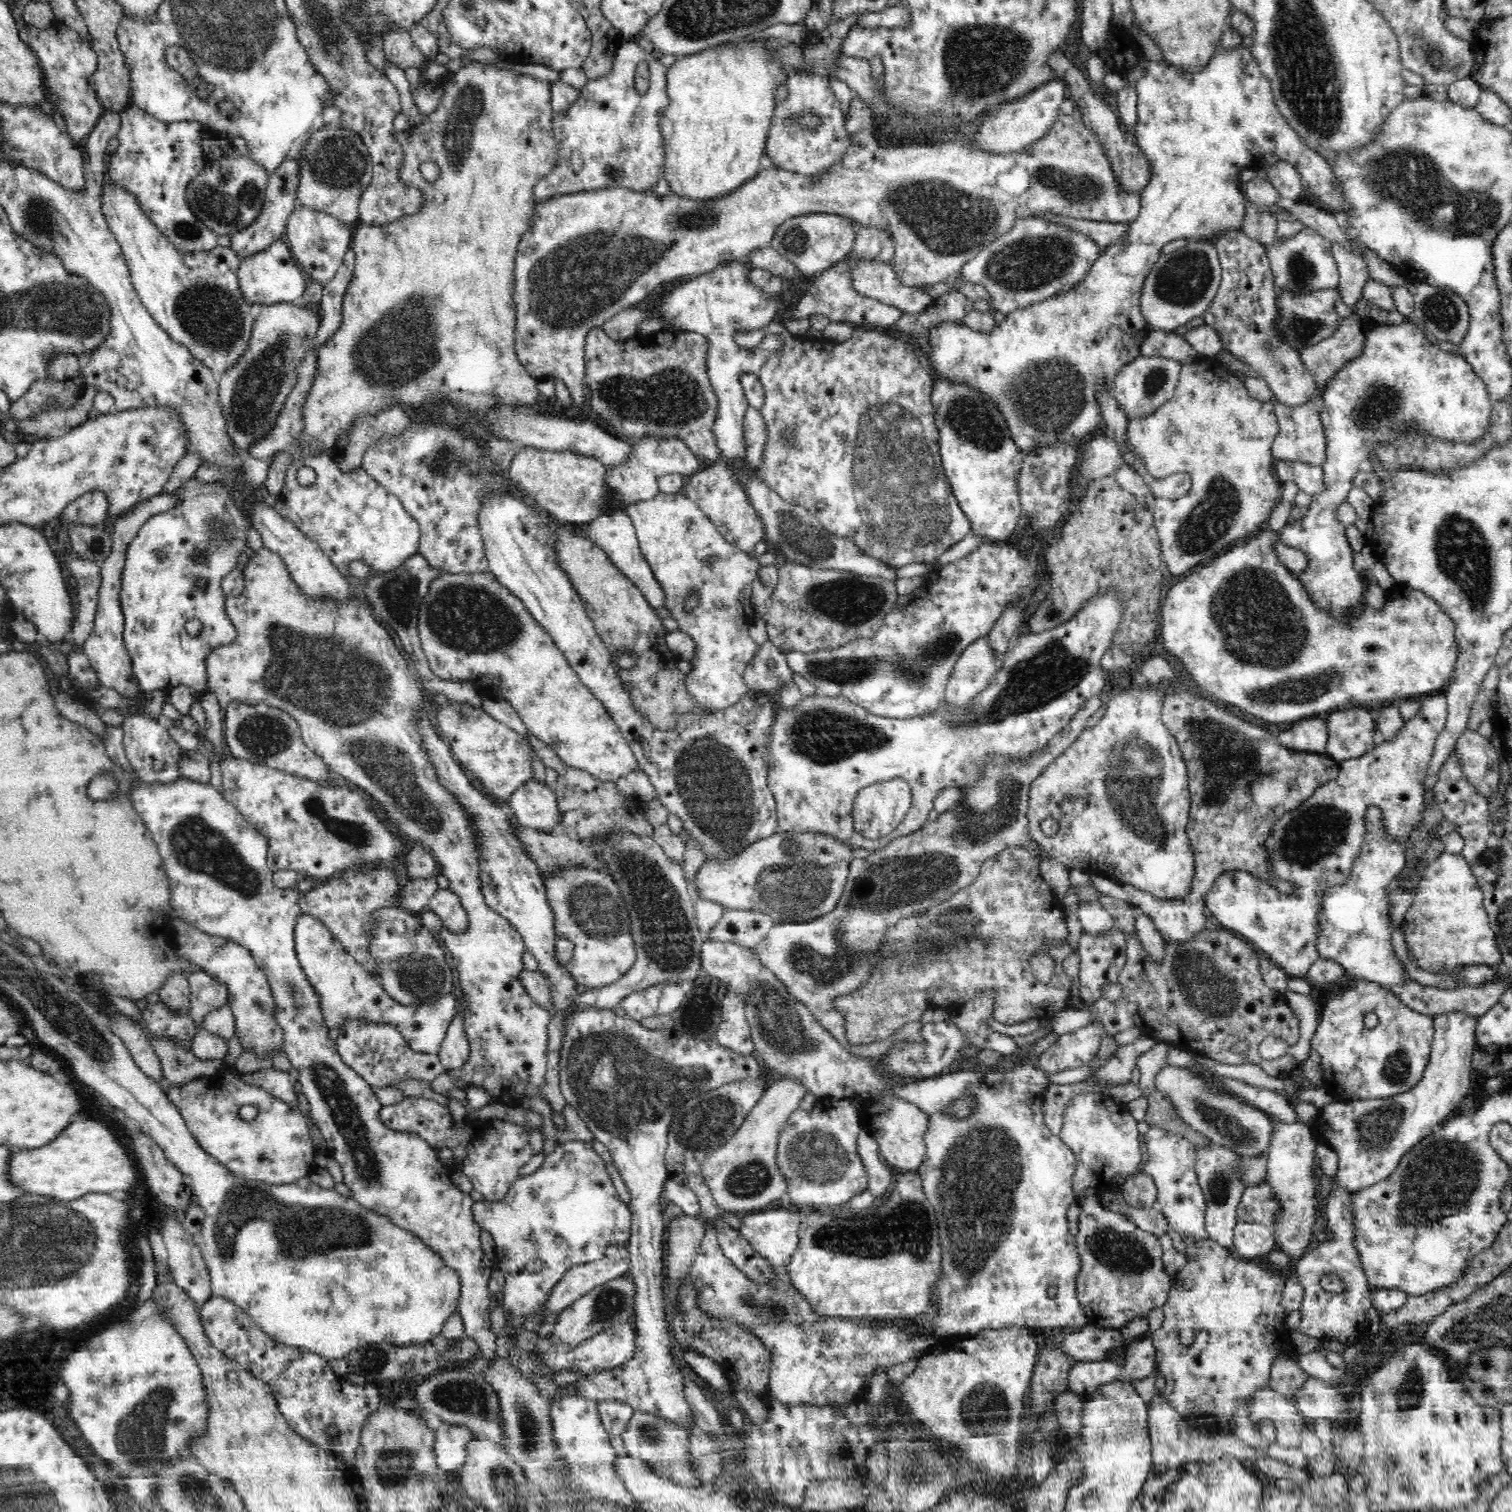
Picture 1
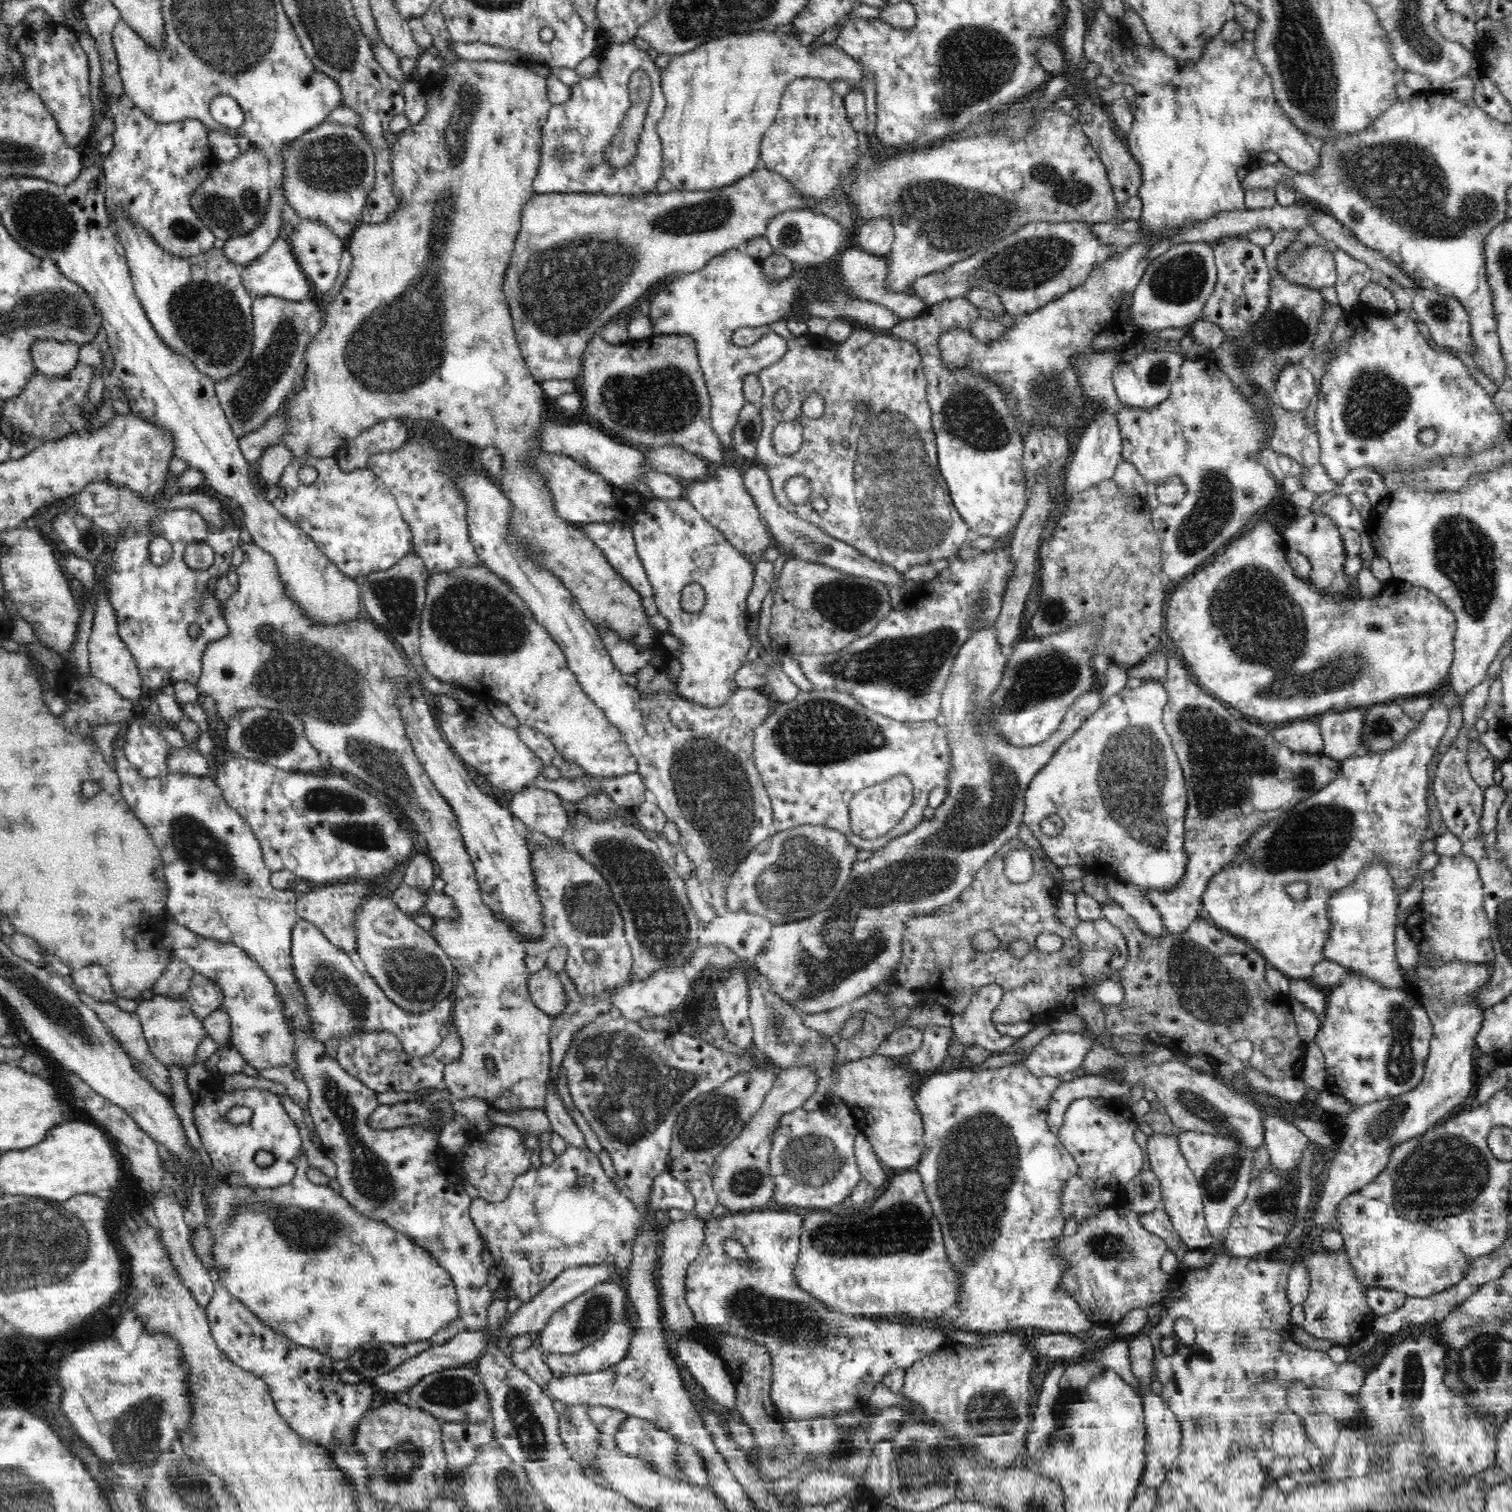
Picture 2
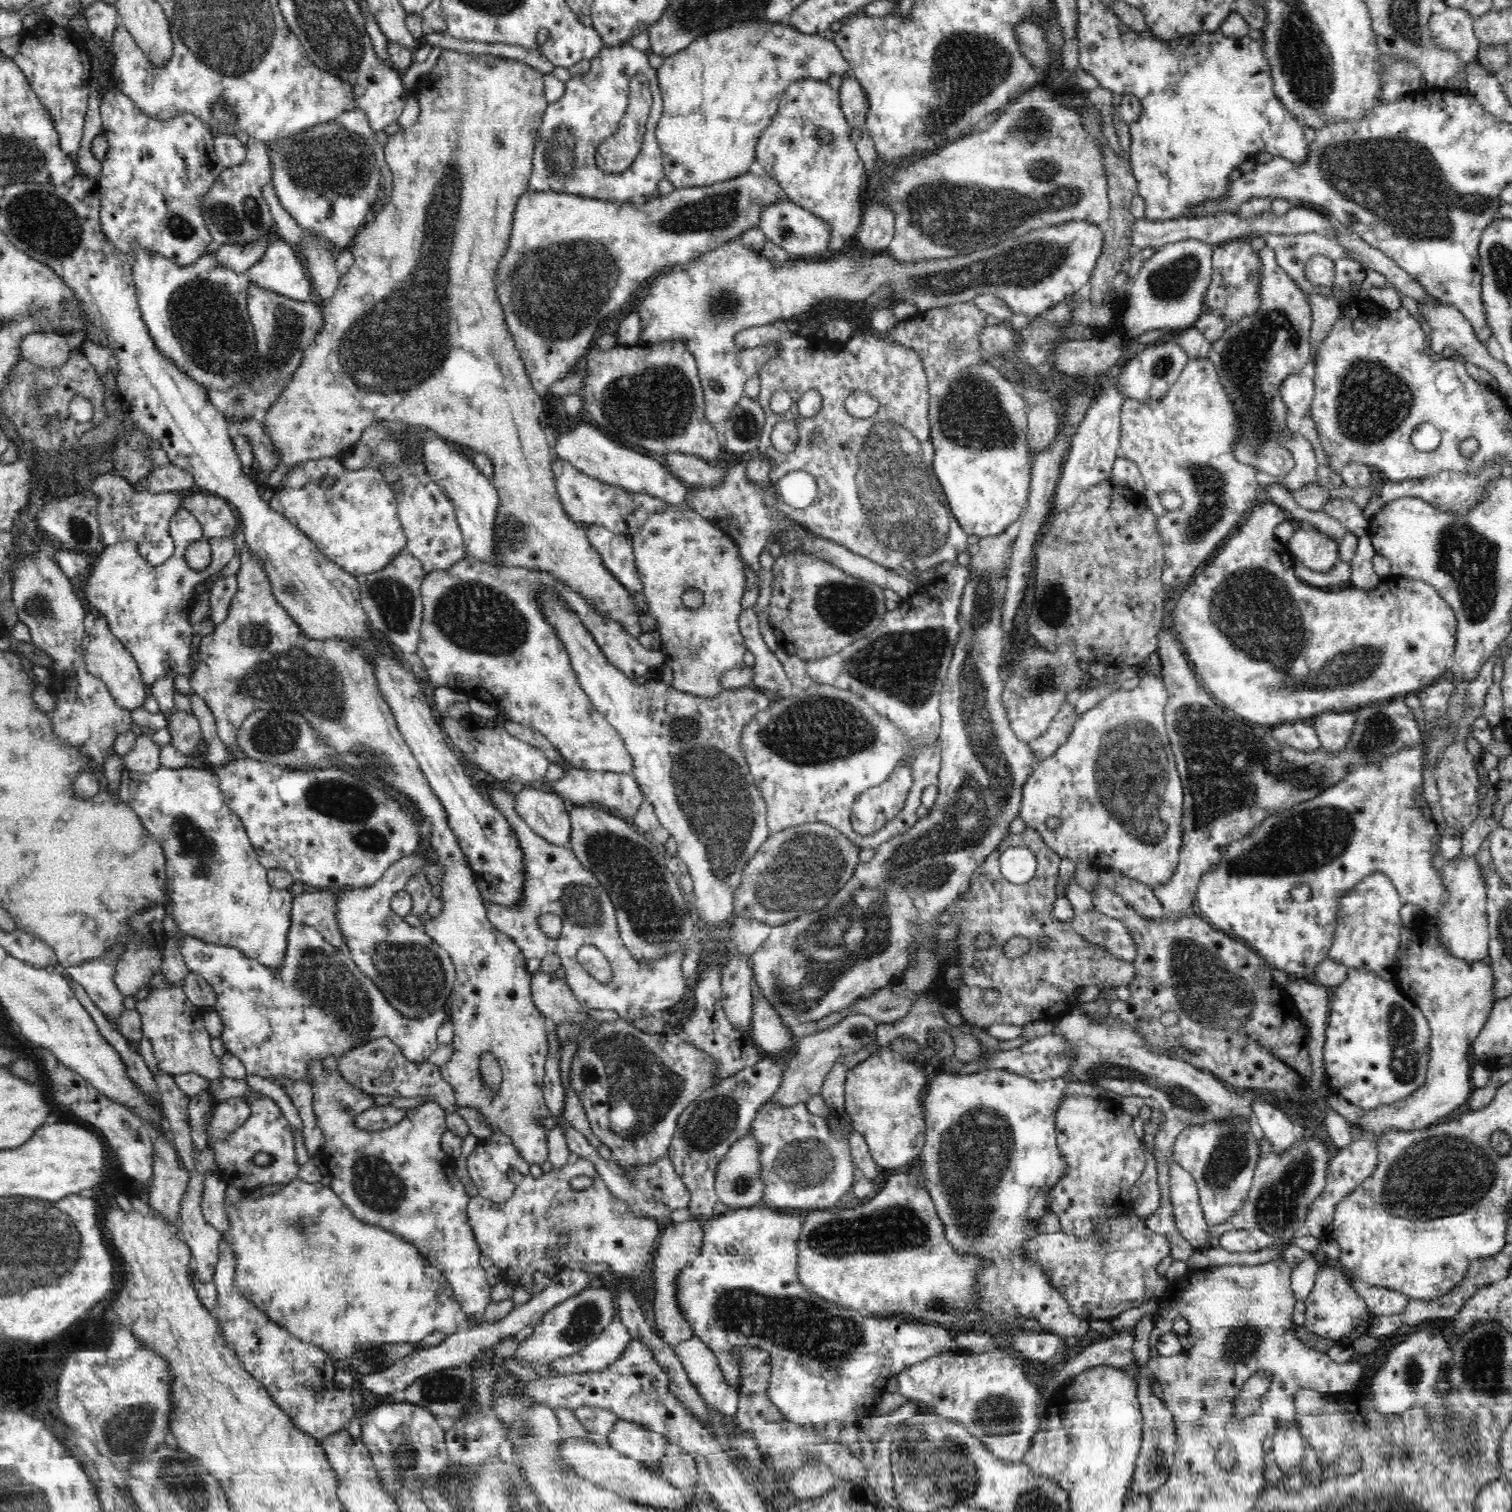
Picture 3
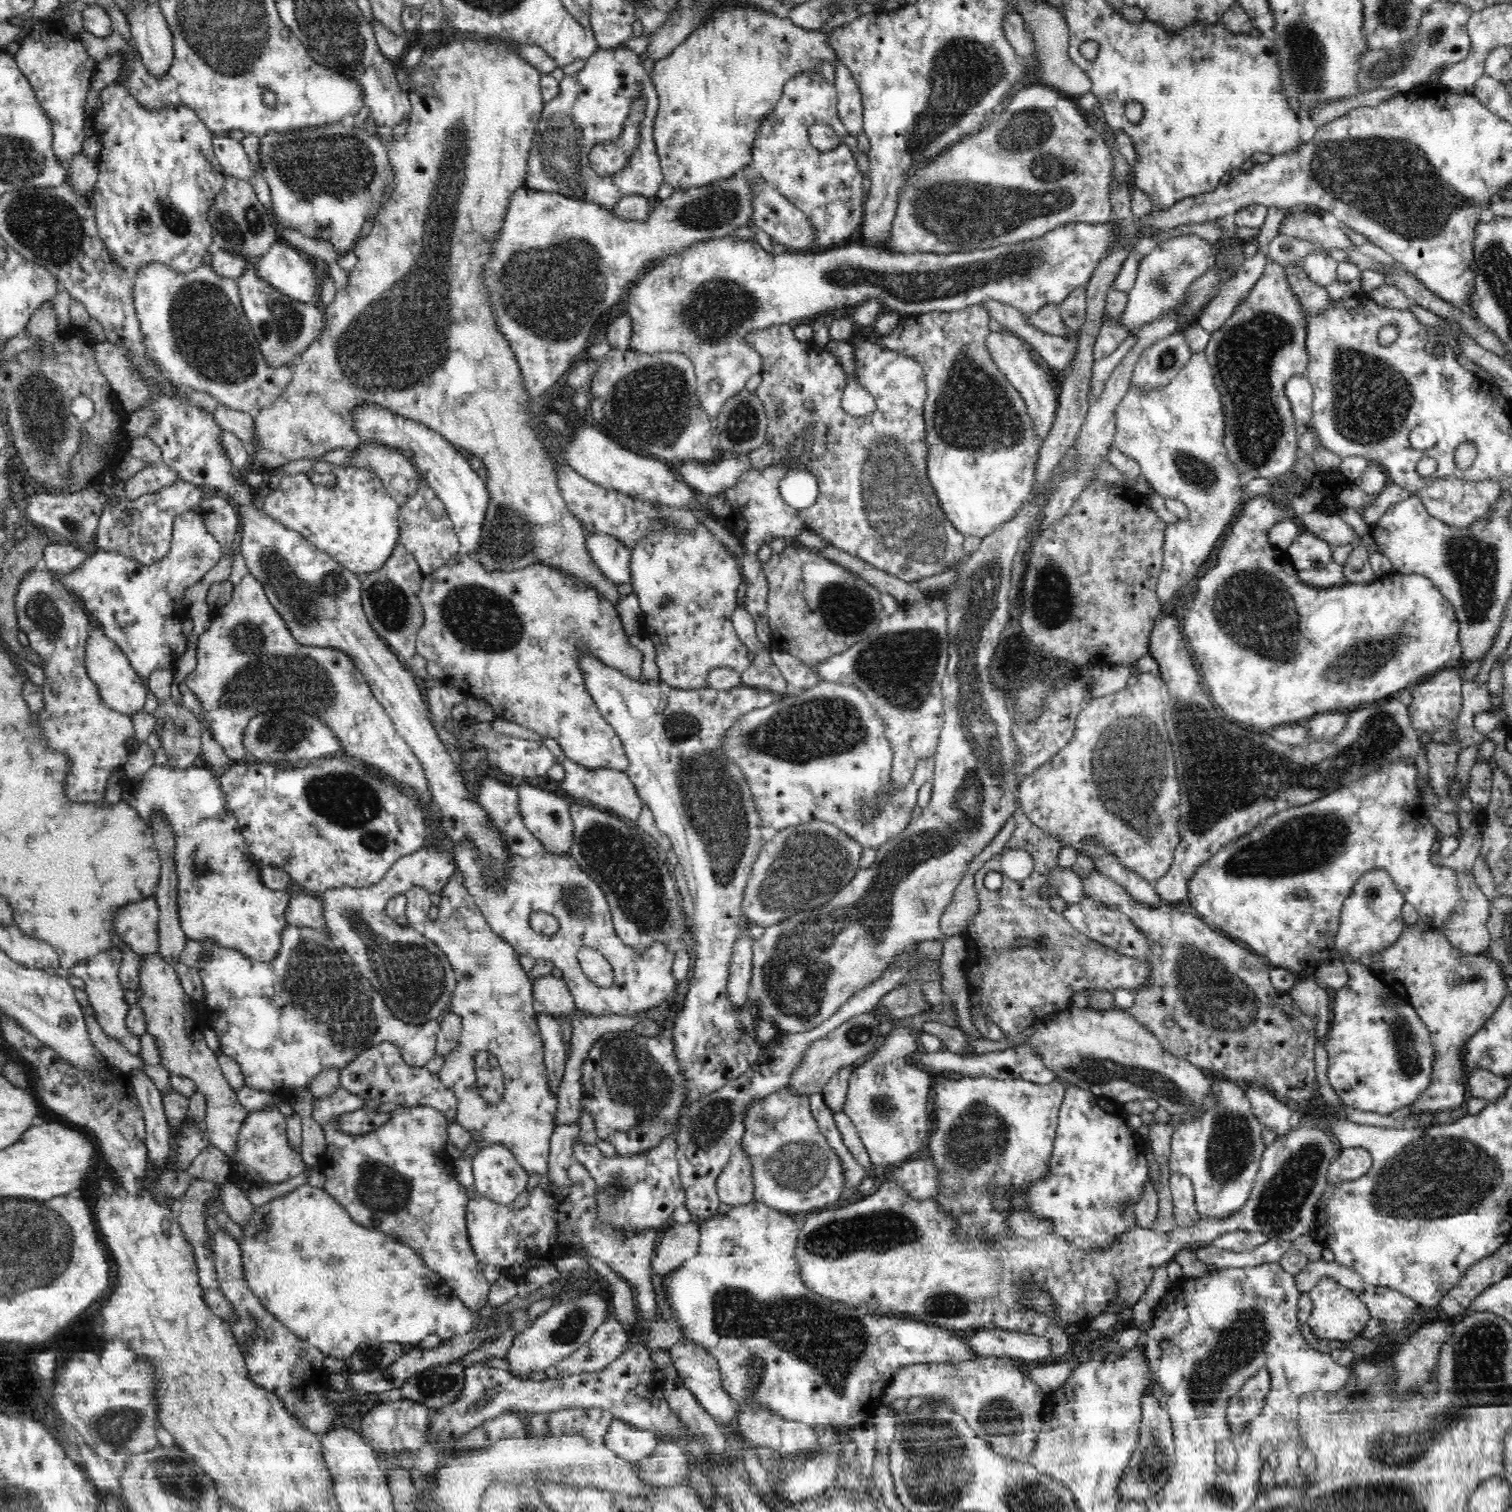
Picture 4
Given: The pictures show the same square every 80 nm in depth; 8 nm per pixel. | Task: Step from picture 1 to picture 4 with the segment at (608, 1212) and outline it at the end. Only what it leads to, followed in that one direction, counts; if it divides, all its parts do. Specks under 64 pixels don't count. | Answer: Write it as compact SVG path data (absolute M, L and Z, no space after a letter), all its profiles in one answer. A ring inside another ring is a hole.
M575 1160L568 1169L568 1178L575 1184L564 1188L549 1184L546 1192L537 1186L530 1196L524 1190L512 1204L498 1204L482 1195L470 1197L466 1223L469 1241L477 1260L505 1270L523 1285L526 1272L530 1268L554 1265L556 1260L570 1252L576 1252L582 1258L592 1255L636 1288L638 1320L642 1326L650 1328L657 1310L654 1286L650 1279L654 1274L651 1260L655 1256L656 1239L660 1238L661 1233L653 1229L642 1230L640 1234L627 1238L612 1225L600 1223L595 1197L598 1187L587 1168Z

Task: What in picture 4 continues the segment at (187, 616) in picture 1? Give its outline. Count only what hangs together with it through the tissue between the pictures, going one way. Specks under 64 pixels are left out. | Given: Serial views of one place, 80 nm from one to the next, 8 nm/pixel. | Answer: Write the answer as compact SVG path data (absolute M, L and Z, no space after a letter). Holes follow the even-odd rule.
M186 511L177 516L169 551L161 561L146 566L119 552L99 550L72 572L55 576L100 621L106 637L128 656L132 669L147 679L158 669L175 671L178 667L186 644L182 627L188 616L182 605L184 592L214 568L222 555L221 546L206 530L204 519L194 511Z

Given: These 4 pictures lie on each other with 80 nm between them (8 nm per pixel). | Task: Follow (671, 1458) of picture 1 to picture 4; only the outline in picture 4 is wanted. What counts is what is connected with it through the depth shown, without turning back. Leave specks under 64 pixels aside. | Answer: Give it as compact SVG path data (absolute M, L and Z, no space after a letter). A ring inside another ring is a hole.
M612 1419L601 1443L620 1458L635 1463L654 1452L658 1439L652 1431L645 1431L622 1420Z

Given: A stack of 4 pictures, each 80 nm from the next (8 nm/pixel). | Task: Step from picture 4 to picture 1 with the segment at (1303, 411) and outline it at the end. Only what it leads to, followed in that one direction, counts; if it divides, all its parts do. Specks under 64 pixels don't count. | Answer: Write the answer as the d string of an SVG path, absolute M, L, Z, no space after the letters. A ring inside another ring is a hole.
M1241 229L1226 230L1212 242L1222 266L1222 280L1211 305L1204 311L1205 323L1220 335L1224 349L1244 361L1253 373L1265 378L1273 391L1274 400L1286 407L1306 404L1317 388L1316 381L1302 361L1300 352L1294 350L1277 332L1278 290L1271 272L1268 248L1246 236Z

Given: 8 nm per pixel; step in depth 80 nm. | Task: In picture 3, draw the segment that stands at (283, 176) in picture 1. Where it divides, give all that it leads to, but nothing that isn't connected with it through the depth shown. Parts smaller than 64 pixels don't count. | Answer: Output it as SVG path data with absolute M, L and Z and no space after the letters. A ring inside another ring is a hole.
M274 233L270 236L264 236L258 242L252 244L224 244L215 252L218 265L229 268L234 272L246 273L250 268L256 265L264 256L266 247L273 242Z

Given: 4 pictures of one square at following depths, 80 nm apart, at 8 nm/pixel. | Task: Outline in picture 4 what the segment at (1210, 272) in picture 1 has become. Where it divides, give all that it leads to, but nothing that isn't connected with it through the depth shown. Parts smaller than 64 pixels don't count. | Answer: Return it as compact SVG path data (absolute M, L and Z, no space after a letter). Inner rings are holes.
M1194 233L1163 240L1156 248L1146 254L1137 270L1137 279L1133 288L1128 291L1126 310L1120 316L1120 323L1126 325L1128 331L1134 333L1142 325L1151 323L1164 313L1174 313L1178 305L1183 305L1185 292L1194 279L1202 277L1208 268L1215 263L1218 251L1212 243Z

